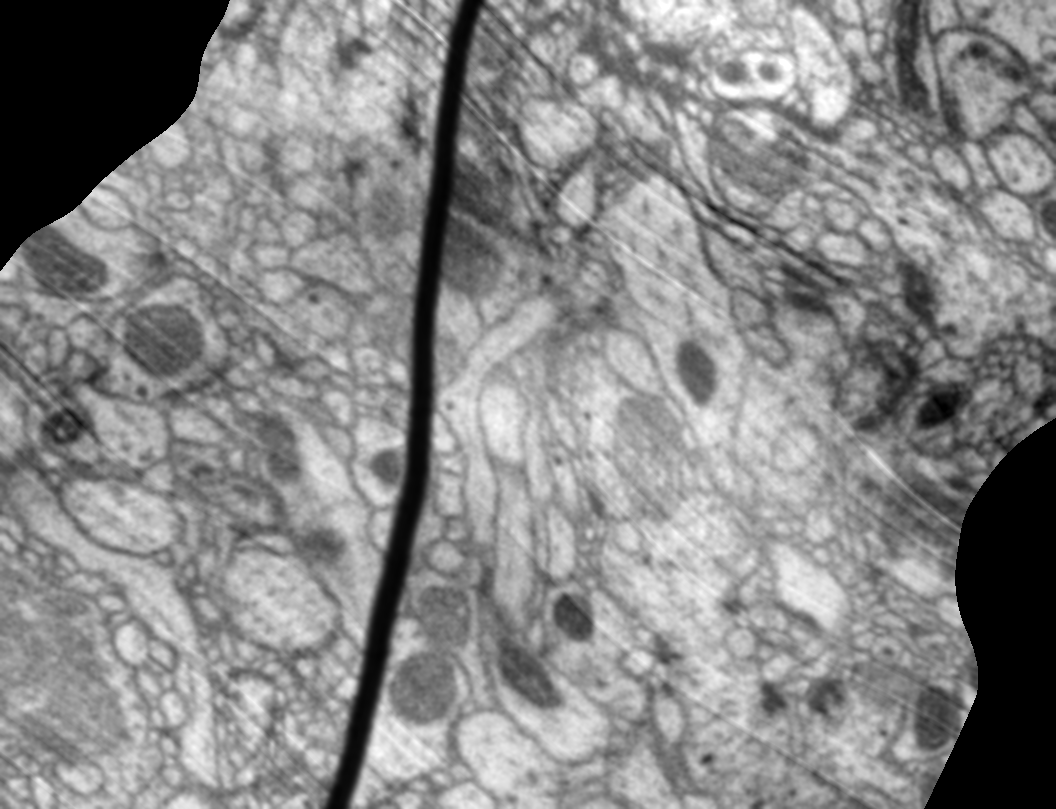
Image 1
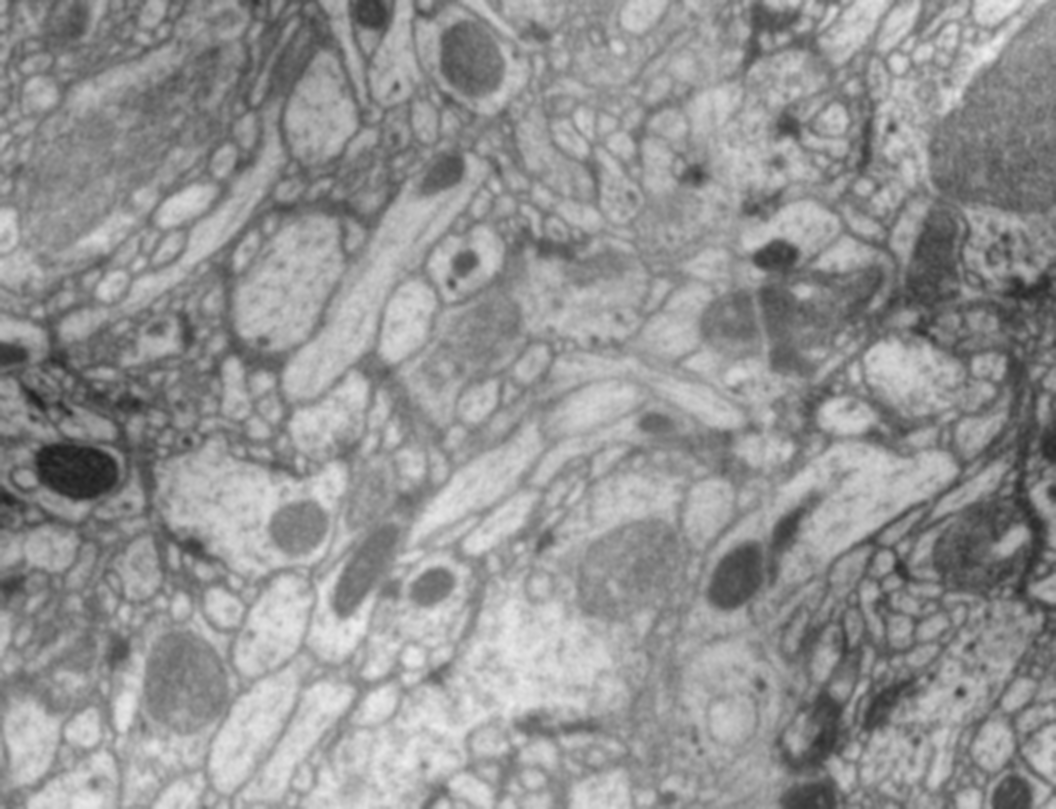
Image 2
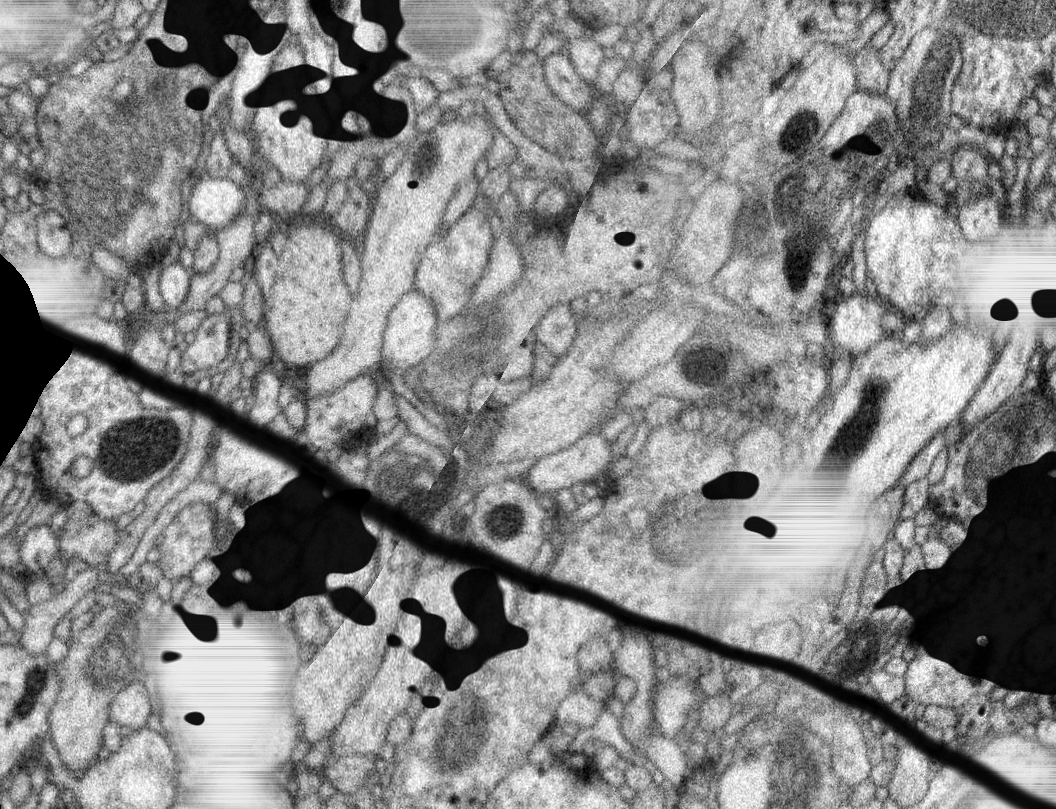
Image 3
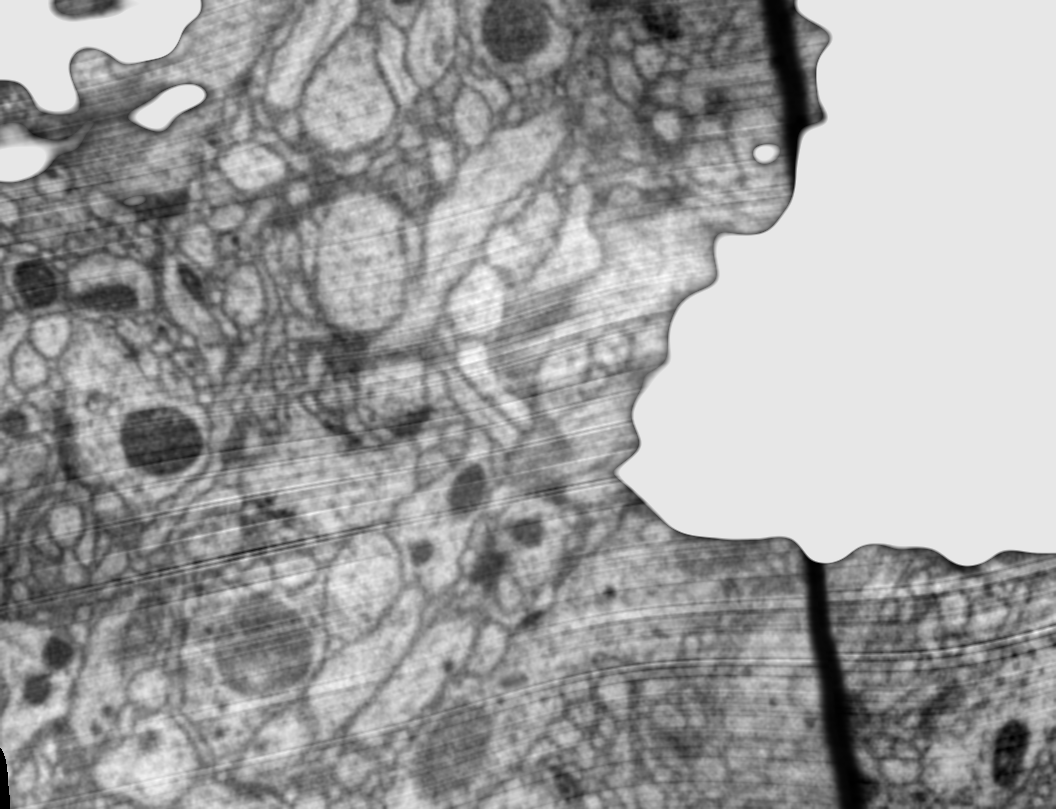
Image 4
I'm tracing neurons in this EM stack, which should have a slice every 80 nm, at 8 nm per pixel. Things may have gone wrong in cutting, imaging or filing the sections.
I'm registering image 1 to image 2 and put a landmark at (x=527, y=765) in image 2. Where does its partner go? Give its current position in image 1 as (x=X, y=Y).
(x=764, y=622)

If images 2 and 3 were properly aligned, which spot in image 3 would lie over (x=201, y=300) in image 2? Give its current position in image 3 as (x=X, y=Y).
(x=241, y=308)

